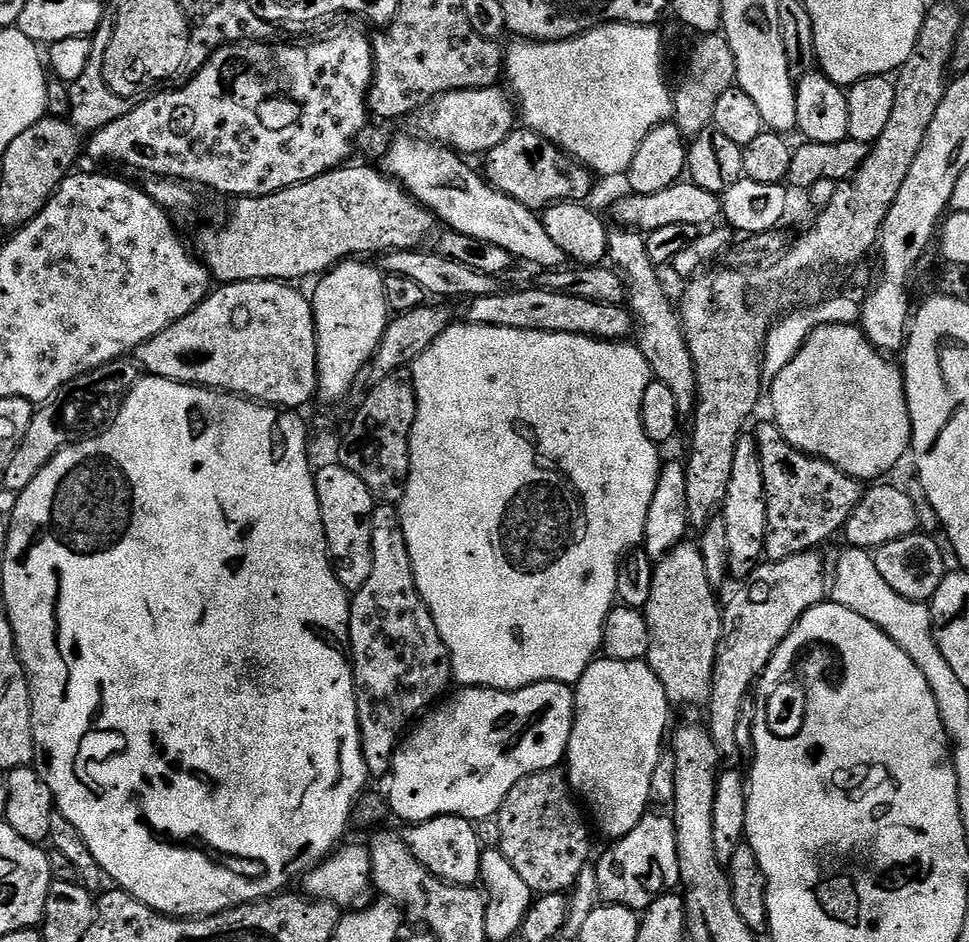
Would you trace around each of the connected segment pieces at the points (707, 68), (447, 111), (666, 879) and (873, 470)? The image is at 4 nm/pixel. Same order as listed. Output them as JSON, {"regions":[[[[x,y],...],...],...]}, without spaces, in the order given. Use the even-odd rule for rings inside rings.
{"regions":[[[[722,34],[701,35],[700,41],[692,48],[688,61],[684,64],[684,73],[680,76],[680,85],[675,85],[672,97],[672,114],[674,123],[682,130],[685,138],[695,138],[709,131],[714,118],[714,106],[718,106],[718,98],[726,94],[726,90],[736,84],[736,63],[734,62],[734,50],[730,50],[730,42]]],[[[493,86],[445,93],[435,101],[434,107],[427,113],[429,114],[427,135],[435,143],[443,144],[444,147],[461,154],[469,154],[468,152],[487,154],[490,150],[494,150],[494,146],[498,146],[498,142],[508,137],[518,124],[518,112],[514,107],[513,97],[503,87],[501,88]]],[[[644,815],[638,826],[630,830],[630,834],[608,846],[612,848],[606,849],[600,865],[595,865],[600,900],[603,903],[643,910],[679,885],[675,819],[671,815],[652,815]]],[[[854,324],[821,326],[806,338],[802,350],[770,381],[772,416],[776,429],[799,452],[830,462],[850,478],[876,482],[887,477],[912,446],[912,422],[908,395],[904,389],[904,373],[899,363],[891,364],[885,353],[877,350],[864,336],[863,328]]]]}

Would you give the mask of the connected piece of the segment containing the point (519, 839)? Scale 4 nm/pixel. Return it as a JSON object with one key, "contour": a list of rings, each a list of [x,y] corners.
{"contour":[[[560,766],[522,778],[522,782],[506,794],[498,813],[498,847],[506,858],[510,858],[510,866],[514,866],[514,871],[526,881],[533,894],[567,893],[575,889],[578,878],[589,867],[593,829],[586,816],[584,821],[579,807],[567,771]]]}

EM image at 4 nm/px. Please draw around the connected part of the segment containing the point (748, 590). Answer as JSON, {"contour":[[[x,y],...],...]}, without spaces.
{"contour":[[[819,551],[803,552],[785,560],[761,563],[723,605],[724,625],[712,675],[712,693],[706,705],[706,727],[721,757],[735,757],[735,738],[743,703],[753,695],[756,679],[767,673],[768,663],[777,659],[782,642],[800,621],[802,614],[825,603],[830,580],[824,576],[824,560]]]}

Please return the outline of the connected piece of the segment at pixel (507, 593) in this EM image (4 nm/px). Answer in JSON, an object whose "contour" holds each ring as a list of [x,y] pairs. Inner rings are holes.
{"contour":[[[467,322],[453,323],[442,335],[431,344],[425,352],[410,366],[412,385],[416,391],[416,421],[410,434],[410,474],[406,482],[404,497],[399,502],[400,525],[402,534],[406,534],[406,546],[410,550],[410,562],[414,570],[414,578],[418,586],[418,594],[430,610],[434,618],[434,626],[438,626],[438,634],[447,646],[452,659],[452,674],[455,683],[470,688],[497,688],[503,692],[516,692],[538,682],[558,682],[559,684],[575,685],[582,674],[597,659],[604,642],[604,623],[617,603],[616,583],[618,582],[618,566],[621,560],[643,541],[646,530],[647,511],[650,510],[651,499],[654,498],[655,486],[662,465],[661,449],[650,438],[646,438],[646,430],[642,430],[642,394],[646,394],[646,386],[653,382],[652,367],[640,353],[639,347],[632,342],[613,342],[595,340],[589,336],[574,334],[558,334],[557,332],[535,332],[534,330],[506,330],[498,326],[478,326]]]}

